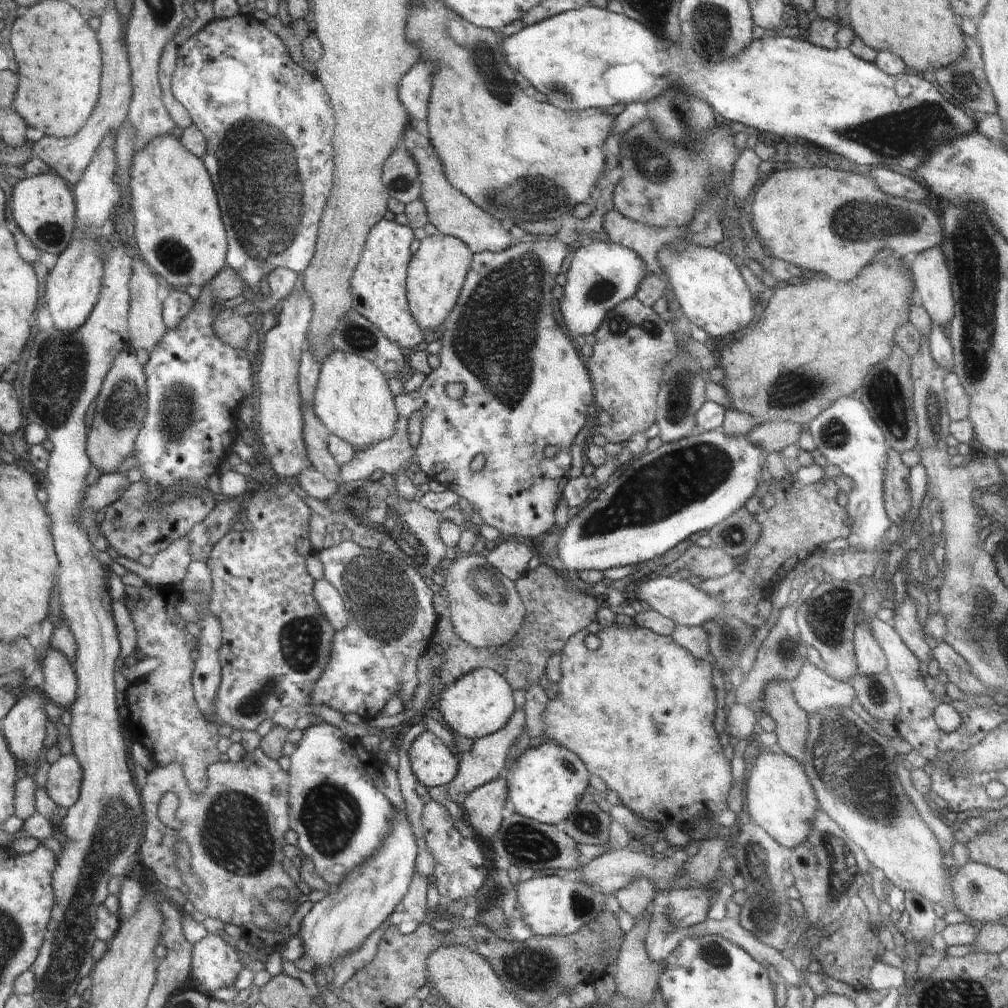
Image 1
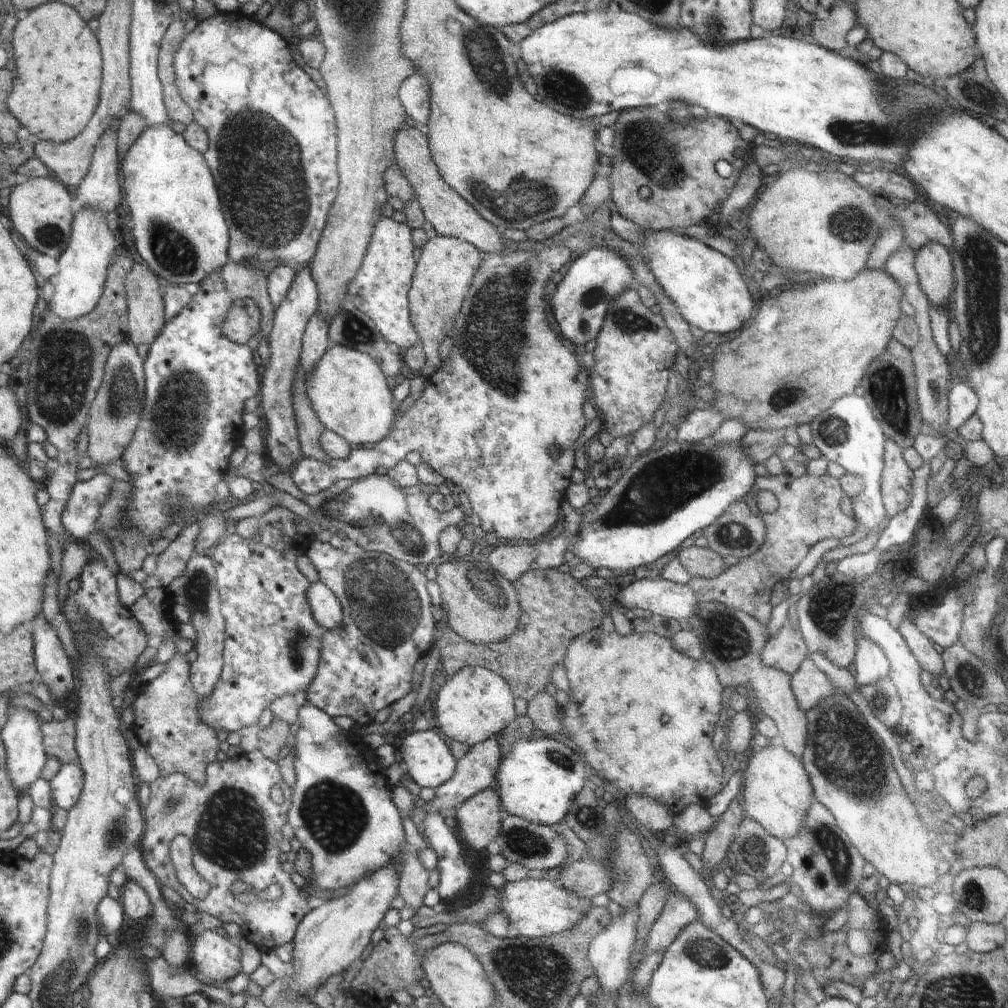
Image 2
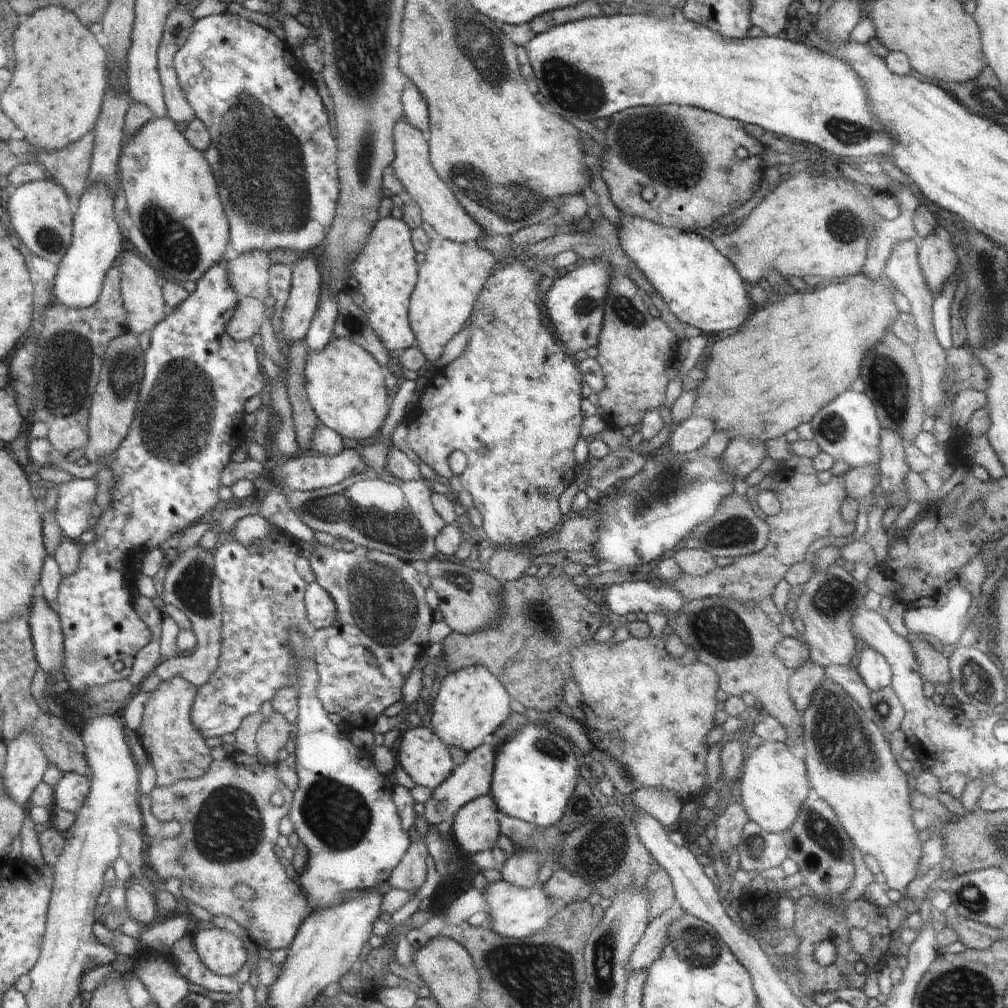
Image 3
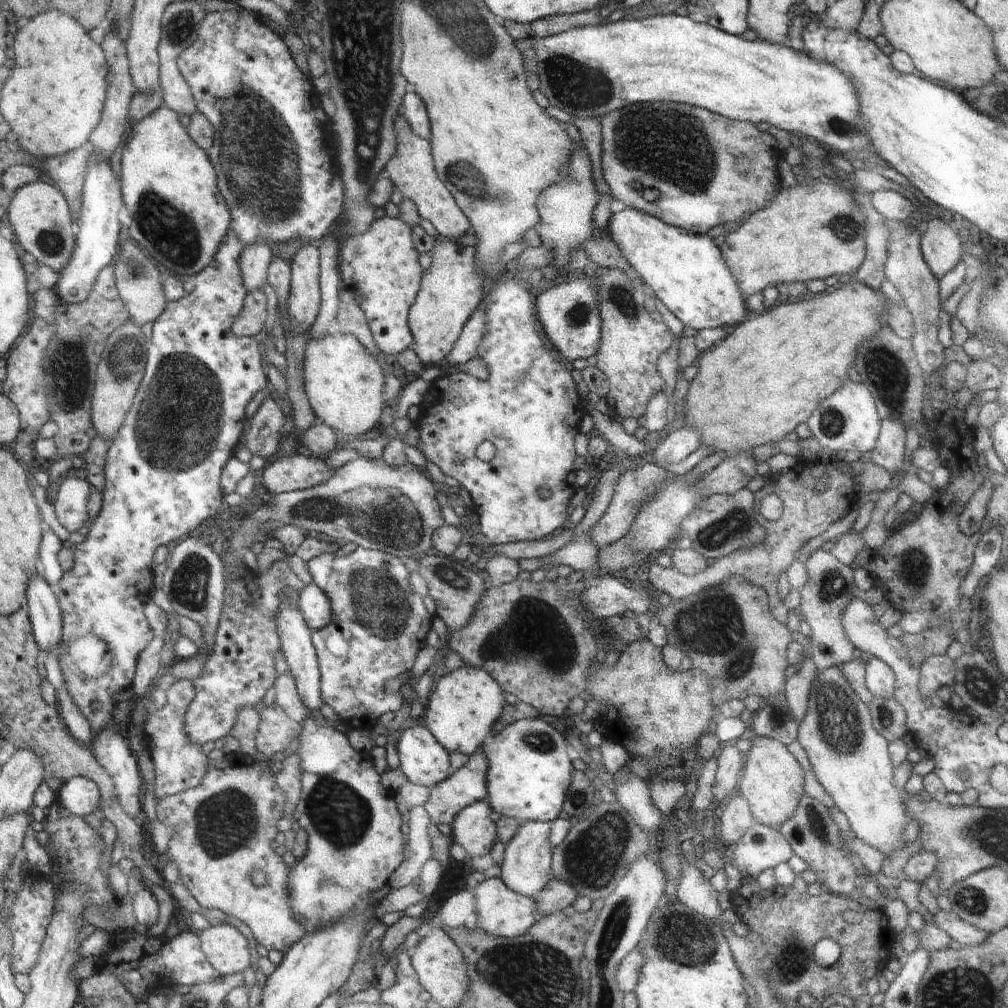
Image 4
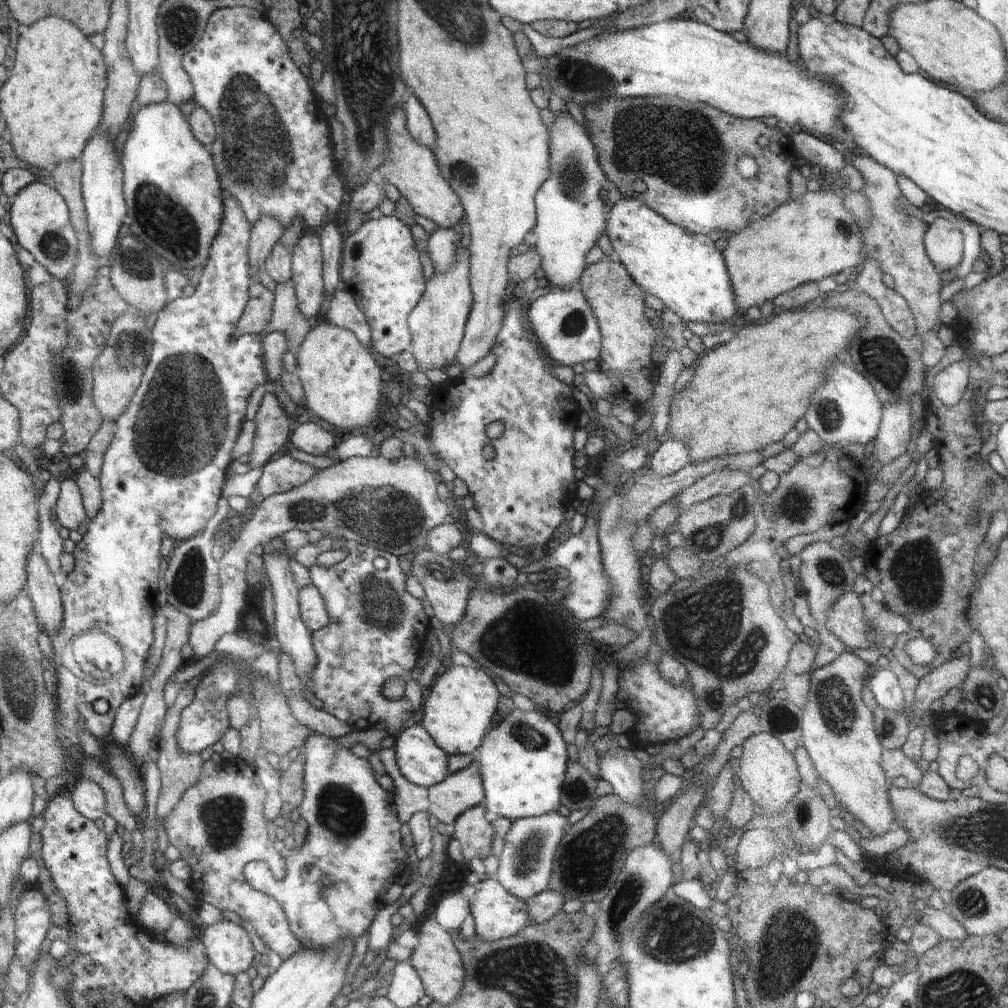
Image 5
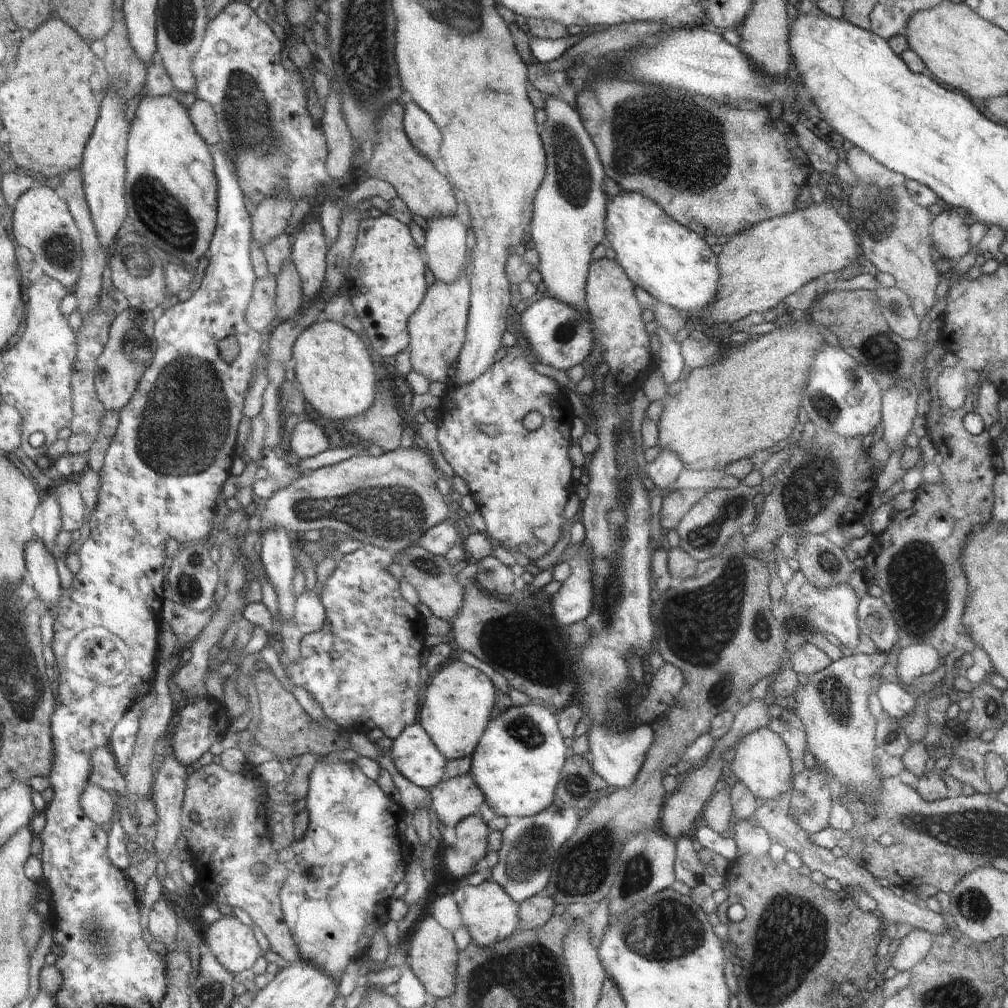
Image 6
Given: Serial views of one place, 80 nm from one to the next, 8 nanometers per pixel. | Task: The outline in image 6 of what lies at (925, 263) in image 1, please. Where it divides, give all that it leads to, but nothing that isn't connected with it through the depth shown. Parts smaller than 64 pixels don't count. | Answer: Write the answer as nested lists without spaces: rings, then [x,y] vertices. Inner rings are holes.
[[[954,208],[933,216],[931,237],[936,253],[955,262],[971,249],[968,224]]]

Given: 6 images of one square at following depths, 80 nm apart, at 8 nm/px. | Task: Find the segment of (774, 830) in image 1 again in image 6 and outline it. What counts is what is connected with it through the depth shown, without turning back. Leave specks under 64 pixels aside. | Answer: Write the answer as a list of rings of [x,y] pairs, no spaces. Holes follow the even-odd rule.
[[[768,727],[751,730],[735,746],[736,755],[732,760],[735,780],[742,781],[758,798],[764,801],[776,800],[782,793],[789,792],[792,784],[792,760],[788,756],[786,744]]]

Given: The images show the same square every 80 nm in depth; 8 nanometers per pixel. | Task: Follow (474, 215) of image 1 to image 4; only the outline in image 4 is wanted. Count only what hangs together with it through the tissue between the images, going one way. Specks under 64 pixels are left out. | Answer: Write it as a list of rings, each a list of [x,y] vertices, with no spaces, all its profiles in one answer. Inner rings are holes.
[[[404,115],[395,120],[395,128],[397,132],[396,154],[384,168],[384,172],[388,173],[394,186],[399,188],[401,193],[404,192],[404,196],[415,202],[418,214],[422,219],[430,220],[440,236],[446,236],[449,240],[456,240],[464,233],[471,232],[472,224],[469,217],[453,197],[448,185],[443,183],[437,174],[432,153],[432,142],[414,134],[414,130]]]

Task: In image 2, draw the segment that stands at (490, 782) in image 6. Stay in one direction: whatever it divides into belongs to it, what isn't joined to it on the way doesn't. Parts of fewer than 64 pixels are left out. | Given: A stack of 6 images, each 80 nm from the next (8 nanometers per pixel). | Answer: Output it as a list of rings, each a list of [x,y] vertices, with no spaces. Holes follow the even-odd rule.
[[[533,734],[517,740],[512,751],[501,758],[495,790],[506,812],[533,823],[554,828],[569,814],[586,778],[582,758],[558,740]]]

